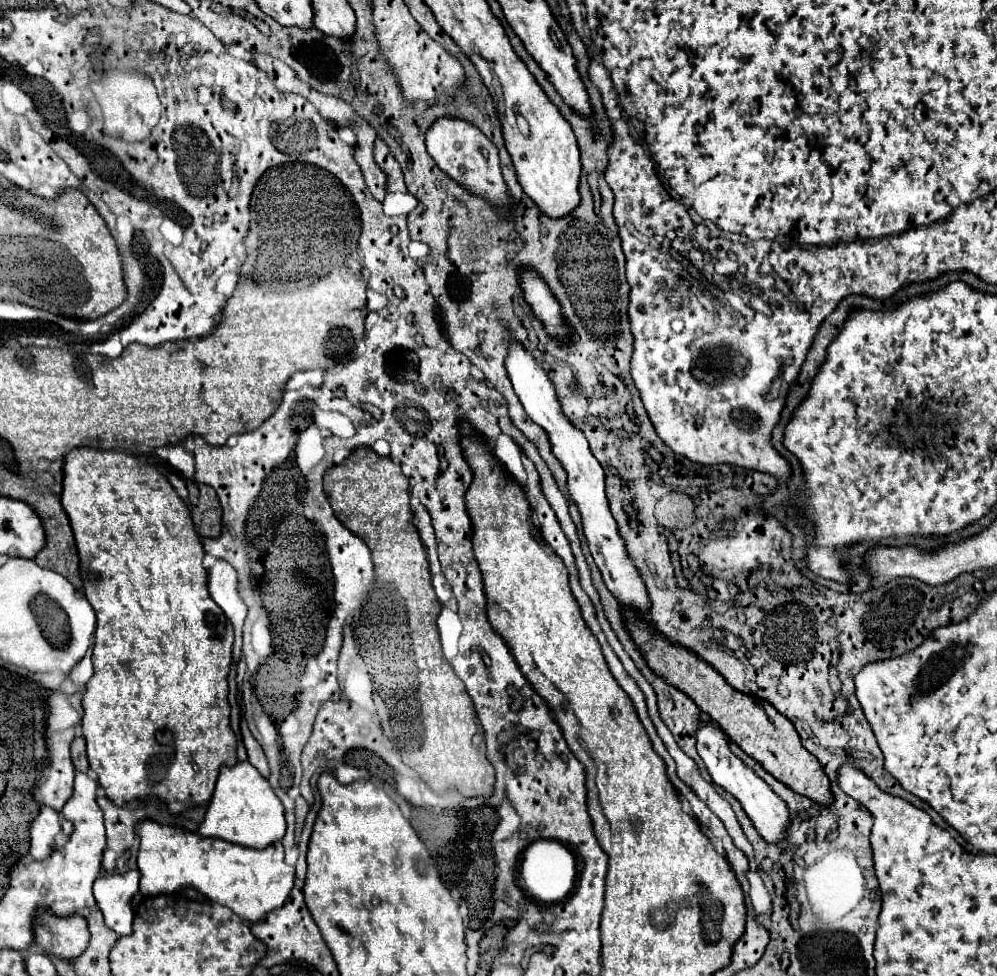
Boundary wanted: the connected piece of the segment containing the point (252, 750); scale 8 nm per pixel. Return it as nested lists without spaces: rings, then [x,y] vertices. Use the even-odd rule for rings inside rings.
[[[245,720],[241,722],[241,732],[243,732],[243,742],[245,742],[245,748],[247,748],[247,754],[249,754],[249,762],[267,778],[269,776],[269,766],[267,766],[265,754],[263,754],[261,746],[257,744],[257,740],[251,736]]]

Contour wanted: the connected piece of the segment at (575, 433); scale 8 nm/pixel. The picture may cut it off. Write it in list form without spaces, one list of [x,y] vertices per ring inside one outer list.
[[[509,334],[509,348],[507,348],[507,356],[505,356],[505,370],[509,374],[513,390],[519,396],[527,416],[549,434],[551,450],[569,474],[567,488],[569,488],[571,500],[577,502],[577,506],[579,506],[579,512],[583,518],[583,532],[589,542],[591,556],[593,556],[595,564],[599,566],[609,592],[619,600],[621,606],[631,606],[643,614],[649,612],[649,596],[647,596],[645,584],[643,584],[641,576],[637,574],[633,562],[627,558],[625,544],[617,534],[617,524],[607,506],[603,468],[591,454],[583,432],[579,432],[579,428],[575,428],[571,424],[571,420],[567,420],[567,416],[563,414],[561,404],[555,396],[555,386],[551,384],[547,372],[543,372],[543,366],[535,360],[535,356],[531,356],[531,352],[527,352],[525,344],[515,340],[511,334]]]

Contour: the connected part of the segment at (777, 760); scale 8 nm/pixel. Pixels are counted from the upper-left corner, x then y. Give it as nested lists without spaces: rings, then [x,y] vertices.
[[[623,616],[625,628],[631,636],[631,640],[637,644],[641,650],[641,656],[647,660],[647,666],[659,674],[659,678],[667,680],[671,686],[687,694],[699,708],[701,712],[709,714],[721,728],[723,732],[745,752],[749,754],[755,762],[759,762],[775,780],[783,782],[787,788],[793,792],[829,806],[833,804],[833,792],[831,792],[831,782],[827,774],[823,772],[821,764],[813,754],[809,754],[795,730],[795,726],[783,718],[769,702],[743,694],[739,690],[733,690],[715,668],[711,668],[705,660],[699,660],[695,652],[687,652],[685,648],[679,648],[677,644],[671,644],[667,636],[659,632],[659,636],[651,636],[639,620],[631,620],[631,616]]]

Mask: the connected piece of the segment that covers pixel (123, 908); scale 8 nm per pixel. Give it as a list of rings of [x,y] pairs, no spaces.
[[[101,872],[93,884],[93,894],[105,924],[119,936],[131,934],[133,924],[133,896],[139,890],[139,872]]]

